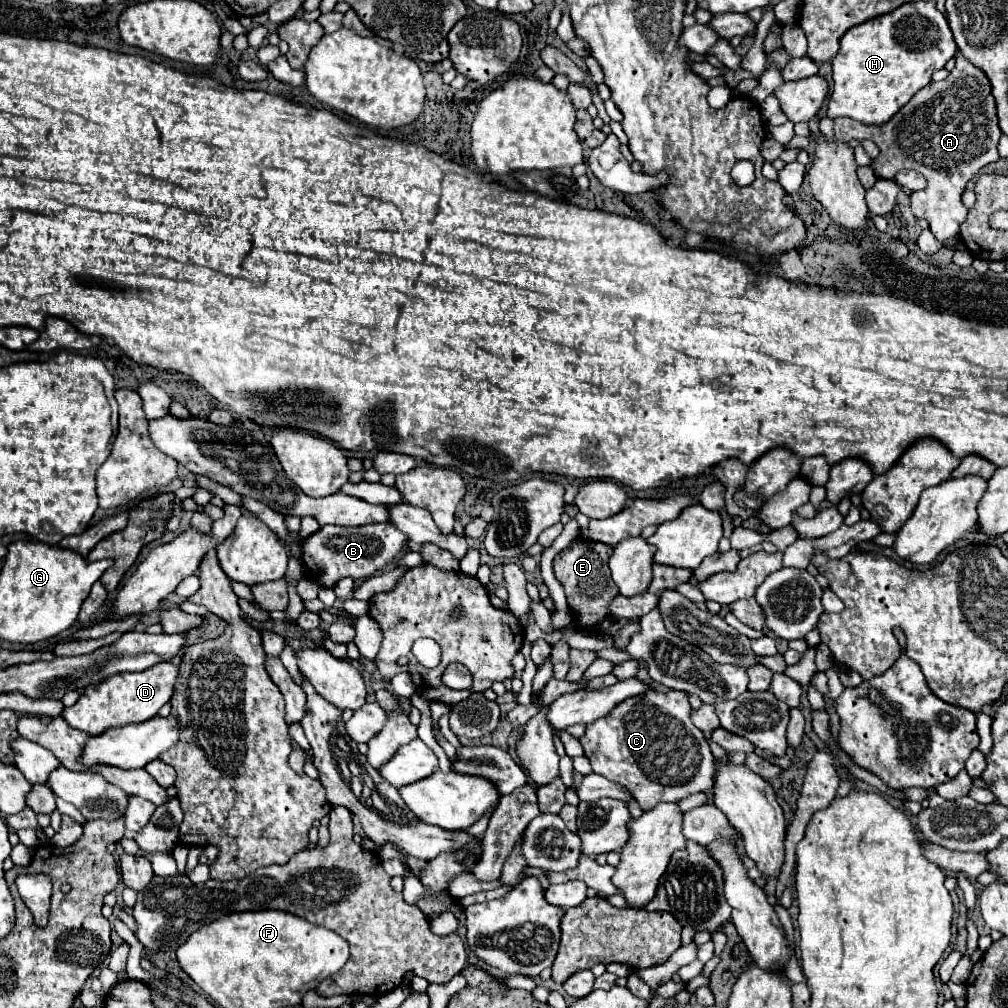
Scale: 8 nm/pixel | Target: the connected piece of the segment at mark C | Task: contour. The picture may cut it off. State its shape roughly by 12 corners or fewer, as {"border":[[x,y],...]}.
{"border":[[648,690],[590,722],[594,772],[642,810],[716,772],[688,694]]}

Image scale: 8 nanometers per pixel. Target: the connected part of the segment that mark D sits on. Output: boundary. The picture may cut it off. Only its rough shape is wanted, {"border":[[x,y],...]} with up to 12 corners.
{"border":[[178,666],[88,686],[64,720],[102,734],[146,722],[172,698]]}

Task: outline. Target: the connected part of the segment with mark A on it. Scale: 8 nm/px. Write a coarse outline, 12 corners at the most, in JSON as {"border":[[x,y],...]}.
{"border":[[960,52],[884,126],[836,118],[876,142],[882,178],[924,174],[914,216],[942,244],[968,216],[962,192],[1000,158],[986,74]]}

